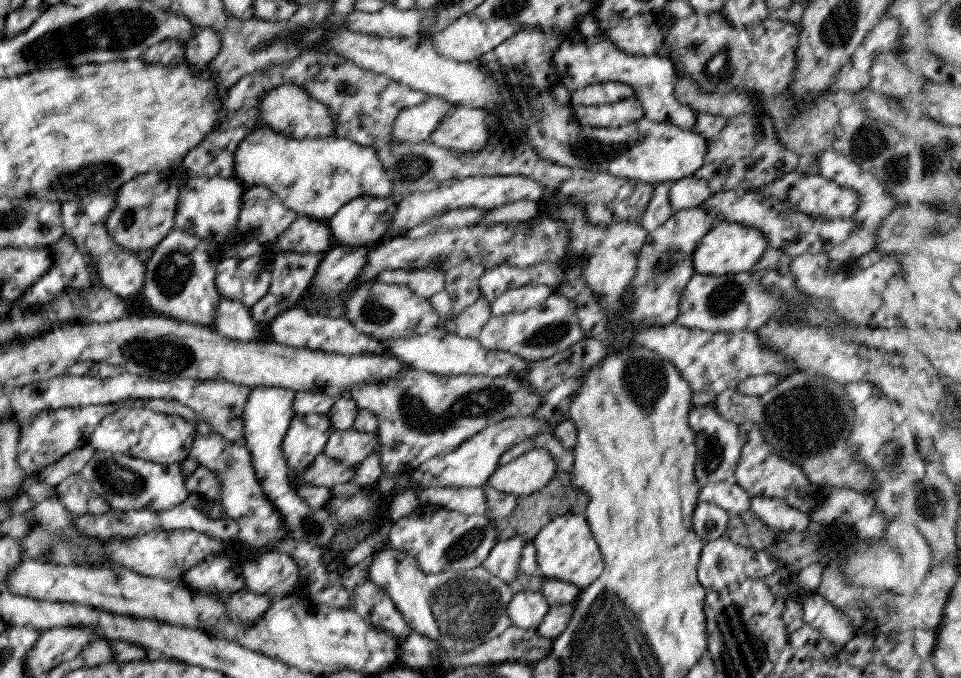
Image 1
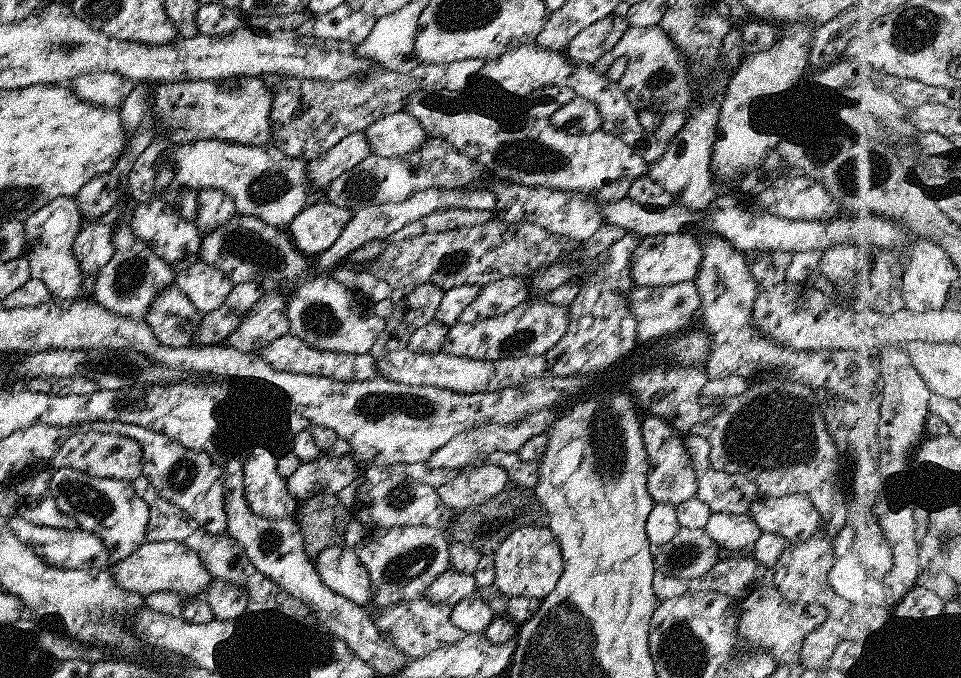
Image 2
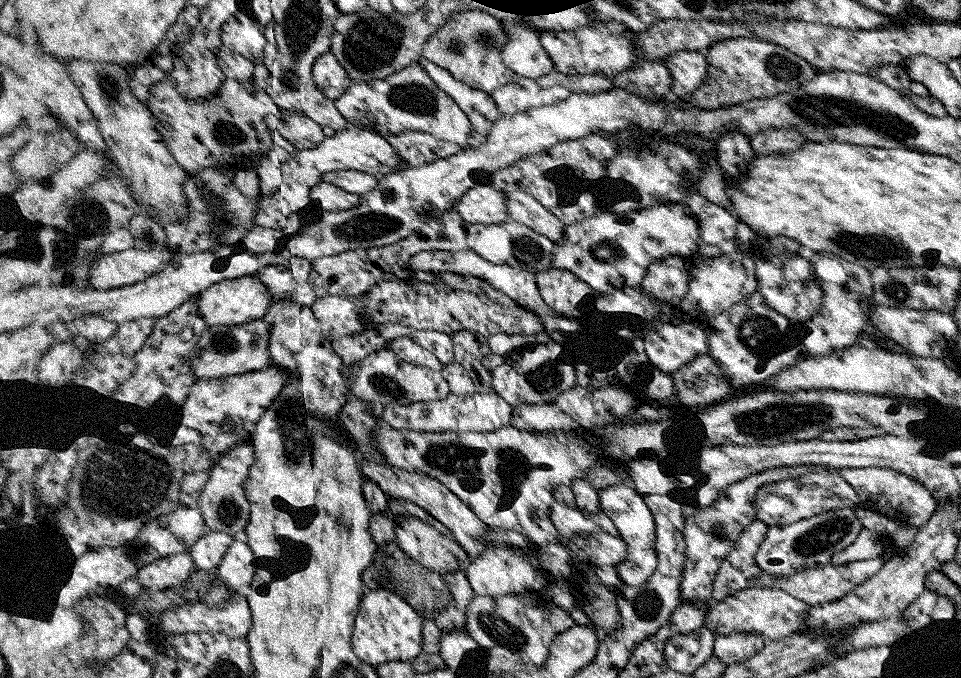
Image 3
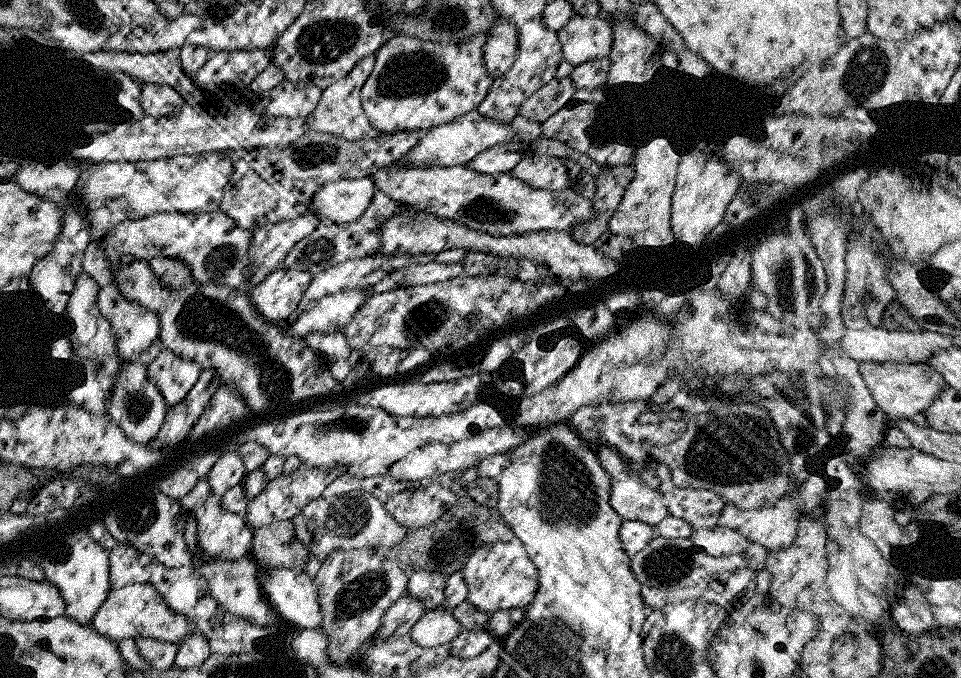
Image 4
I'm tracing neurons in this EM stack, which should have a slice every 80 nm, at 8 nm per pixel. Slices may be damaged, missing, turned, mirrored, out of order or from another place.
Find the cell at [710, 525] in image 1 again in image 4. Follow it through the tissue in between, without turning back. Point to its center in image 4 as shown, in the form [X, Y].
[636, 534]

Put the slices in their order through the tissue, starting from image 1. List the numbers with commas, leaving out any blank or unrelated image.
1, 3, 2, 4

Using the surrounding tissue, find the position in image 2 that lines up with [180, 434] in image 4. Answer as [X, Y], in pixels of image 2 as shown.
[209, 337]

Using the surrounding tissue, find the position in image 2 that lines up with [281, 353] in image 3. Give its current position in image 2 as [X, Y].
[622, 328]

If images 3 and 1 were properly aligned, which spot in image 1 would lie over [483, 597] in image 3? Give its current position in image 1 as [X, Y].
[477, 514]

